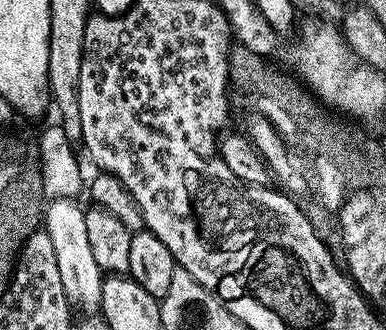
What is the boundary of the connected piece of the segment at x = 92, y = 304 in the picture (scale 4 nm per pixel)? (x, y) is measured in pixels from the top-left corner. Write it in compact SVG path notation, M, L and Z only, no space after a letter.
M58 198L51 200L44 209L42 227L46 230L48 239L52 239L52 248L56 251L56 267L60 267L60 283L64 283L66 298L69 299L71 306L78 305L82 311L94 311L102 304L102 282L104 274L101 267L96 263L92 256L92 246L88 243L88 223L86 221L86 212L83 206L78 205L75 198Z

